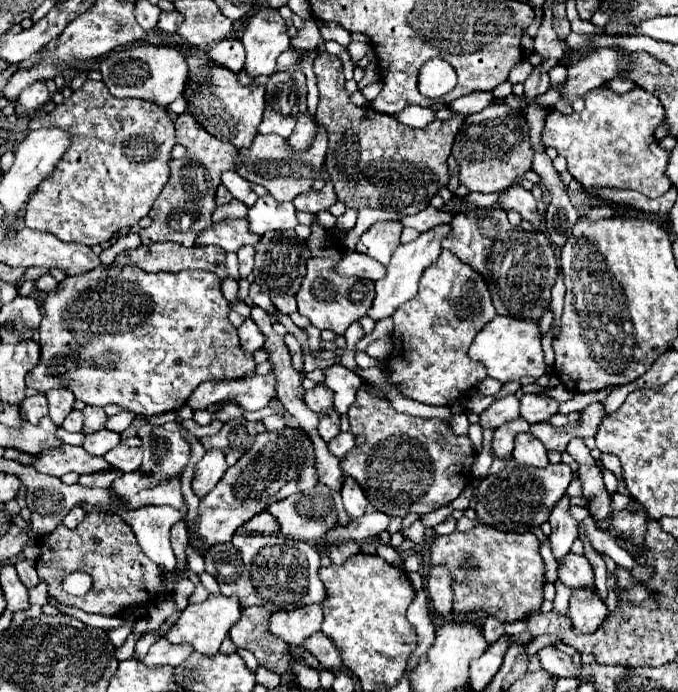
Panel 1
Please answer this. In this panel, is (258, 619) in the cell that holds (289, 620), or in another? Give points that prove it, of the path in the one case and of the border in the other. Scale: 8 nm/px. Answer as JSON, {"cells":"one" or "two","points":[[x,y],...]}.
{"cells":"two","points":[[271,612],[270,618],[268,619],[268,631],[271,631],[271,634],[275,635],[277,638],[283,639],[289,646],[291,646],[293,650]]}

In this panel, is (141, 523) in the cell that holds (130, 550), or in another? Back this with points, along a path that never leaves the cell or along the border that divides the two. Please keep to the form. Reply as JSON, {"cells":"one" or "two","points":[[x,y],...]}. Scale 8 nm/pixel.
{"cells":"two","points":[[118,514],[132,528],[142,551],[156,563],[162,575],[172,575],[176,571],[177,566]]}

